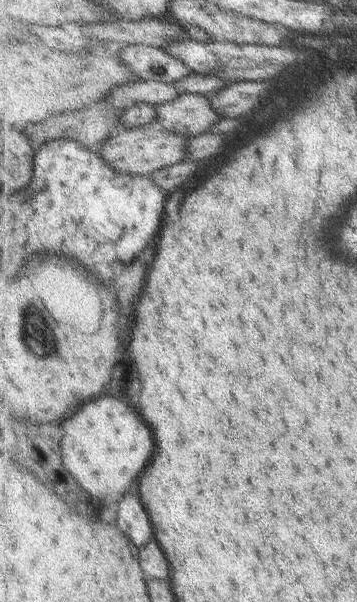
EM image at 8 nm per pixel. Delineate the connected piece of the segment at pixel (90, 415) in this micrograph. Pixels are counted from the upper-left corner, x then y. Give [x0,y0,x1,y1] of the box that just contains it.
[59,396,156,509]

